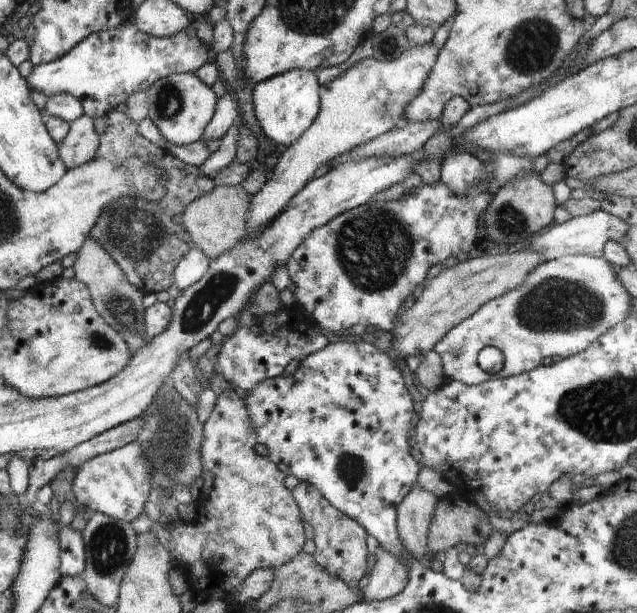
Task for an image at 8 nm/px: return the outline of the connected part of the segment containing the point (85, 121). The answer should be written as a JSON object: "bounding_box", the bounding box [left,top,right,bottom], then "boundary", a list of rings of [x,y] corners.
{"bounding_box":[59,115,99,169],"boundary":[[[87,115],[70,123],[69,132],[59,145],[60,159],[65,168],[72,169],[93,160],[98,150],[99,138],[93,119]]]}

